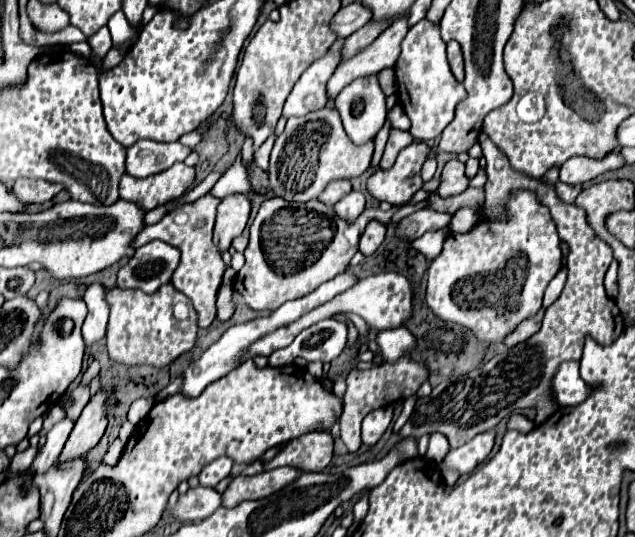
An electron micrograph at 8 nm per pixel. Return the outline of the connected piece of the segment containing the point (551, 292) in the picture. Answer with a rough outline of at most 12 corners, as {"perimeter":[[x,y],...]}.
{"perimeter":[[564,265],[549,283],[543,307],[549,307],[562,293],[568,267]]}

